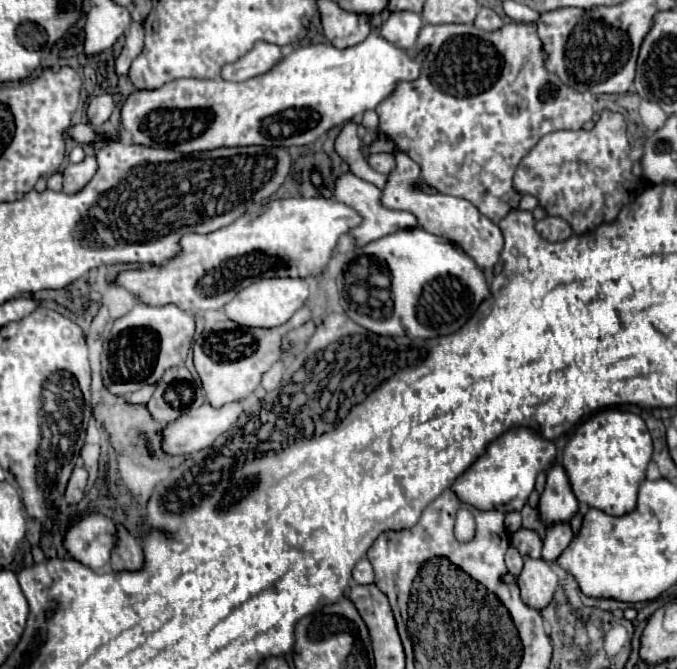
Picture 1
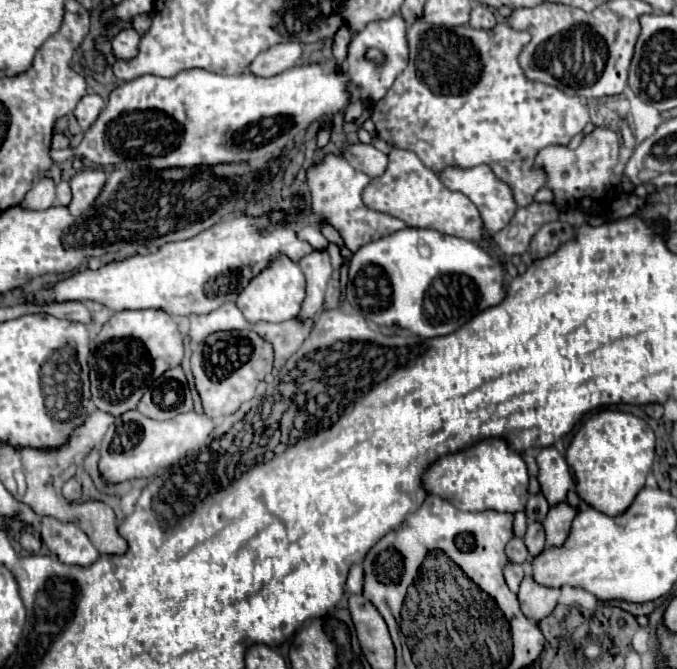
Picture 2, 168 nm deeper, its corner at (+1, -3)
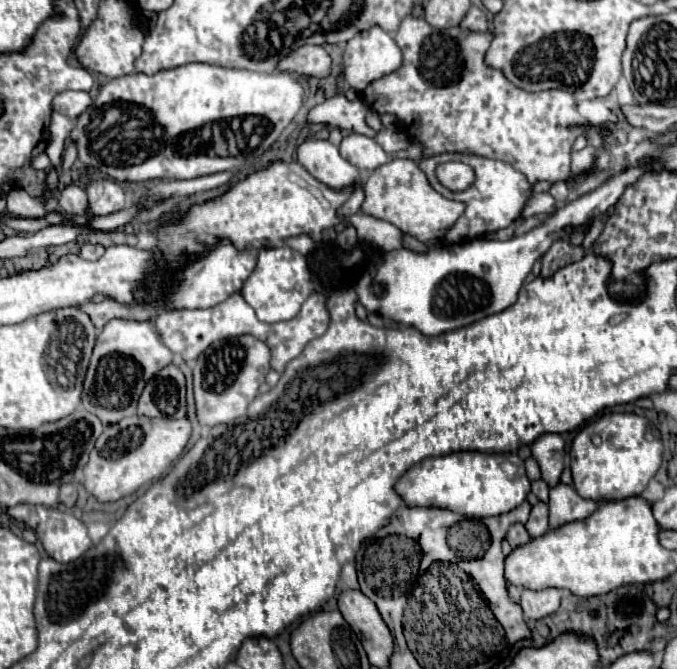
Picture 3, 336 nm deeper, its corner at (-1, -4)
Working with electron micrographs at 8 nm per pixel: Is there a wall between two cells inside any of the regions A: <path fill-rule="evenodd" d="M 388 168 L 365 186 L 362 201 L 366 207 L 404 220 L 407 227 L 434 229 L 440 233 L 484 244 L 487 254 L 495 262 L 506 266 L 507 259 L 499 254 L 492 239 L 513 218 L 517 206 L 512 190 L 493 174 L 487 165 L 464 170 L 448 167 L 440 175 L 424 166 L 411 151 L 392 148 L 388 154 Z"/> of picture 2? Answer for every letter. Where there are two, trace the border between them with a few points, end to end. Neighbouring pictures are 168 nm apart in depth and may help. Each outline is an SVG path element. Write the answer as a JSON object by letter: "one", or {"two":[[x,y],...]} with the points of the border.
{"A":{"two":[[439,175],[439,179],[448,188],[460,191],[473,204],[483,226],[491,235]]}}

